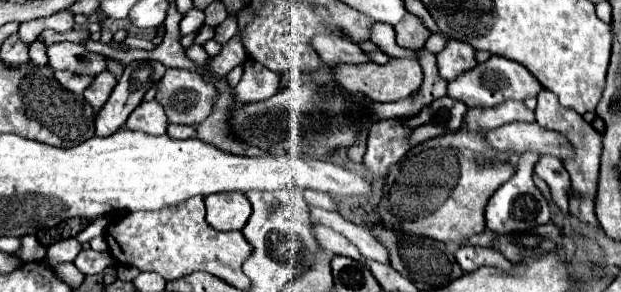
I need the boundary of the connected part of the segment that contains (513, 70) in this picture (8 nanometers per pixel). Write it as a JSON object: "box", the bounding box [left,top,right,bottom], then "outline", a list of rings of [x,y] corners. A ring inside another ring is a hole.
{"box":[449,55,541,107],"outline":[[[491,55],[489,61],[479,63],[475,69],[459,75],[455,81],[449,83],[449,97],[463,101],[467,107],[495,107],[503,101],[525,101],[529,97],[537,97],[541,91],[541,83],[517,61]]]}

